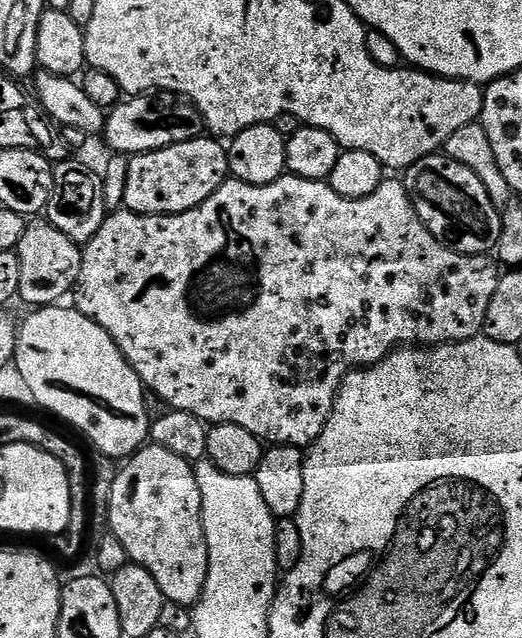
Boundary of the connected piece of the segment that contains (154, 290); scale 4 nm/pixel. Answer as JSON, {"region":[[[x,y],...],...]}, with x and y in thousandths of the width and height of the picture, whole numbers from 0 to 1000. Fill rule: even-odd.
{"region":[[[544,276],[533,279],[529,285],[517,285],[506,292],[437,282],[423,288],[423,295],[416,295],[416,301],[408,301],[408,307],[400,307],[400,313],[393,313],[377,326],[370,326],[362,332],[347,332],[345,335],[259,335],[251,329],[230,326],[207,334],[205,342],[186,364],[186,370],[178,370],[169,376],[157,387],[157,393],[159,412],[155,414],[155,426],[144,442],[140,456],[140,469],[144,467],[144,473],[140,472],[142,484],[155,487],[163,495],[170,495],[170,502],[193,508],[193,514],[201,514],[201,520],[209,520],[209,527],[224,539],[224,545],[236,553],[243,569],[259,578],[262,589],[274,597],[276,607],[291,619],[297,616],[308,629],[322,630],[318,635],[326,641],[362,646],[370,652],[383,655],[387,661],[398,665],[418,665],[421,661],[454,665],[454,671],[469,671],[469,677],[485,677],[485,683],[492,683],[498,693],[506,696],[517,696],[519,699],[571,699],[575,702],[592,702],[615,683],[623,665],[638,646],[638,633],[642,632],[649,605],[657,599],[659,589],[670,582],[718,574],[738,556],[747,555],[759,545],[847,542],[851,536],[881,536],[883,533],[920,528],[925,503],[929,502],[929,489],[937,489],[937,470],[944,470],[944,458],[952,458],[952,445],[960,434],[958,418],[952,415],[946,403],[931,398],[877,398],[874,392],[862,392],[860,387],[847,386],[822,364],[822,357],[814,357],[814,351],[799,339],[785,310],[780,309],[780,298],[772,293],[770,284],[757,276],[743,277],[722,295],[722,301],[715,301],[697,310],[646,307],[646,301],[638,301],[638,295],[626,285],[602,285],[600,282],[584,282],[582,279],[567,279],[563,276]]]}

